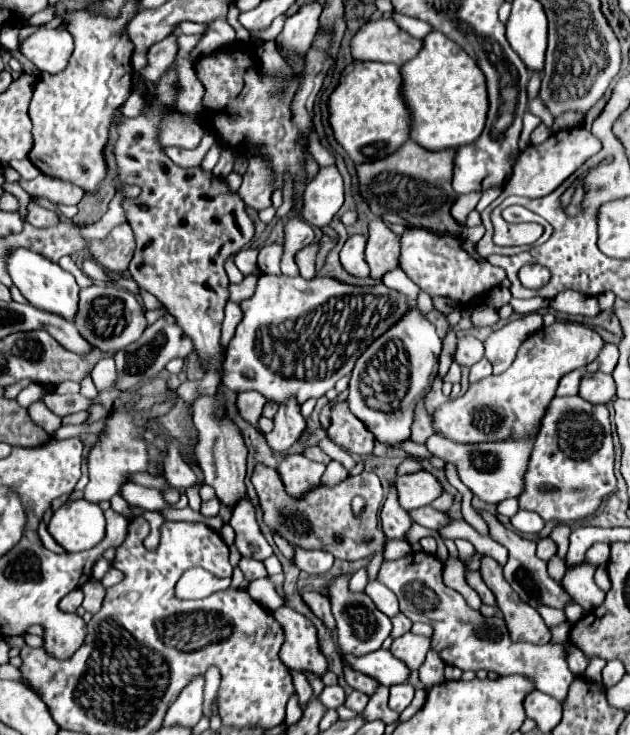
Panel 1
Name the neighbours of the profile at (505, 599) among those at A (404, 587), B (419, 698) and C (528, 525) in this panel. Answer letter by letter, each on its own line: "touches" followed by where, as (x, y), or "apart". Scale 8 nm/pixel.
A: touches (518, 641)
B: apart
C: apart

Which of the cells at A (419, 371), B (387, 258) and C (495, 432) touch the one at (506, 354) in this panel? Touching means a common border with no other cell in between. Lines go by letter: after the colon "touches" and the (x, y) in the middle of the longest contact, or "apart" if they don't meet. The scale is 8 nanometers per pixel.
A: apart
B: apart
C: touches (517, 351)

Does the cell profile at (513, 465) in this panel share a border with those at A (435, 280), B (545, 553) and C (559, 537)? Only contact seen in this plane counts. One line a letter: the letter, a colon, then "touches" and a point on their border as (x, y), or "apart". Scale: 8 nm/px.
A: apart
B: apart
C: apart

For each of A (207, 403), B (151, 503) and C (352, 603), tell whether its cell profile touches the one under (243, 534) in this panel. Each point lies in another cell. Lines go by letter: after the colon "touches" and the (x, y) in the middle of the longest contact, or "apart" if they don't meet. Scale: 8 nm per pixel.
A: touches (238, 500)
B: apart
C: apart

